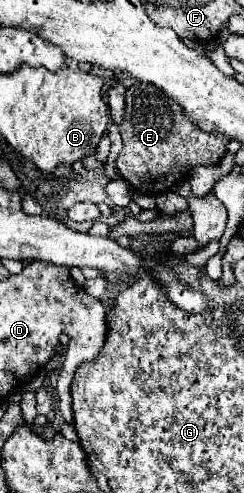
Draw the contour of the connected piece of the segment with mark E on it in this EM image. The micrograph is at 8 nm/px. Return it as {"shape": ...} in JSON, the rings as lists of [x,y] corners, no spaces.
{"shape":[[[135,82],[127,88],[125,114],[121,122],[123,150],[117,158],[117,170],[137,194],[159,194],[171,190],[197,166],[215,166],[227,152],[221,136],[201,132],[183,114],[181,106],[167,98],[153,84]]]}

